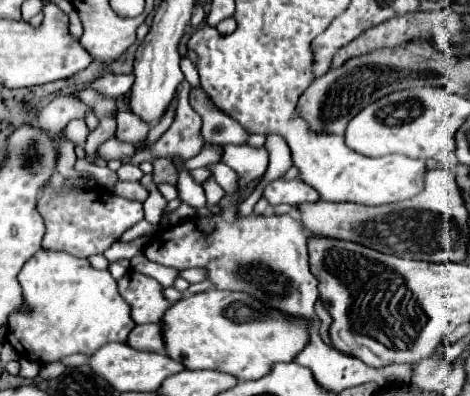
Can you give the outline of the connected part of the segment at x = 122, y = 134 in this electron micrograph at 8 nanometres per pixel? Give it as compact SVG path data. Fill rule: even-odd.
M120 111L118 115L118 129L116 129L116 139L124 141L124 143L140 143L146 139L150 127L146 123L142 123L138 117L134 117L134 113L130 111Z

